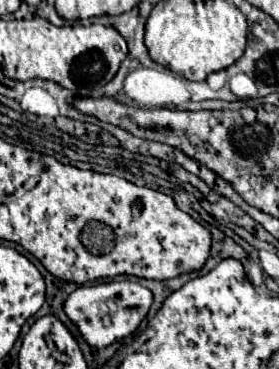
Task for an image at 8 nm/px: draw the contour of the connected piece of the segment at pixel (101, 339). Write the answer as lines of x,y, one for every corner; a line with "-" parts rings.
107,281
77,287
63,303
65,315
77,325
79,333
91,347
107,347
133,333
151,307
151,291
133,281

